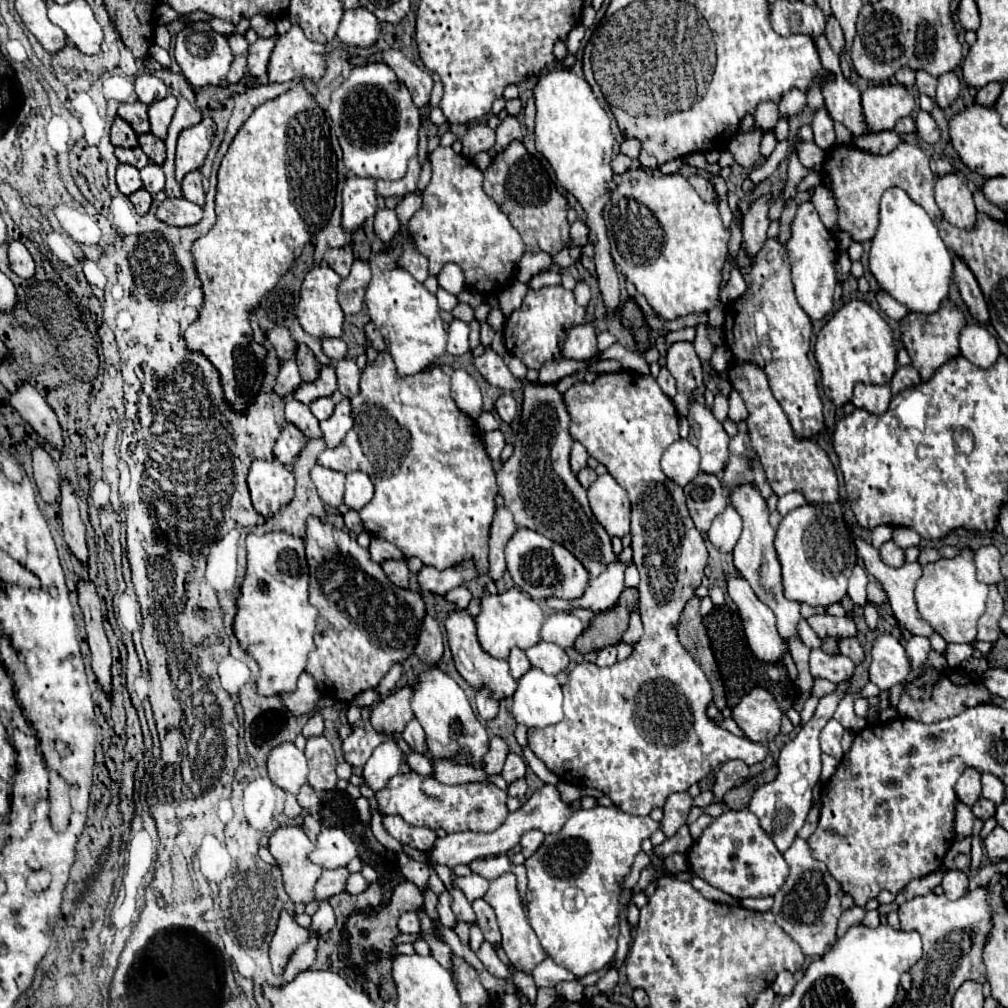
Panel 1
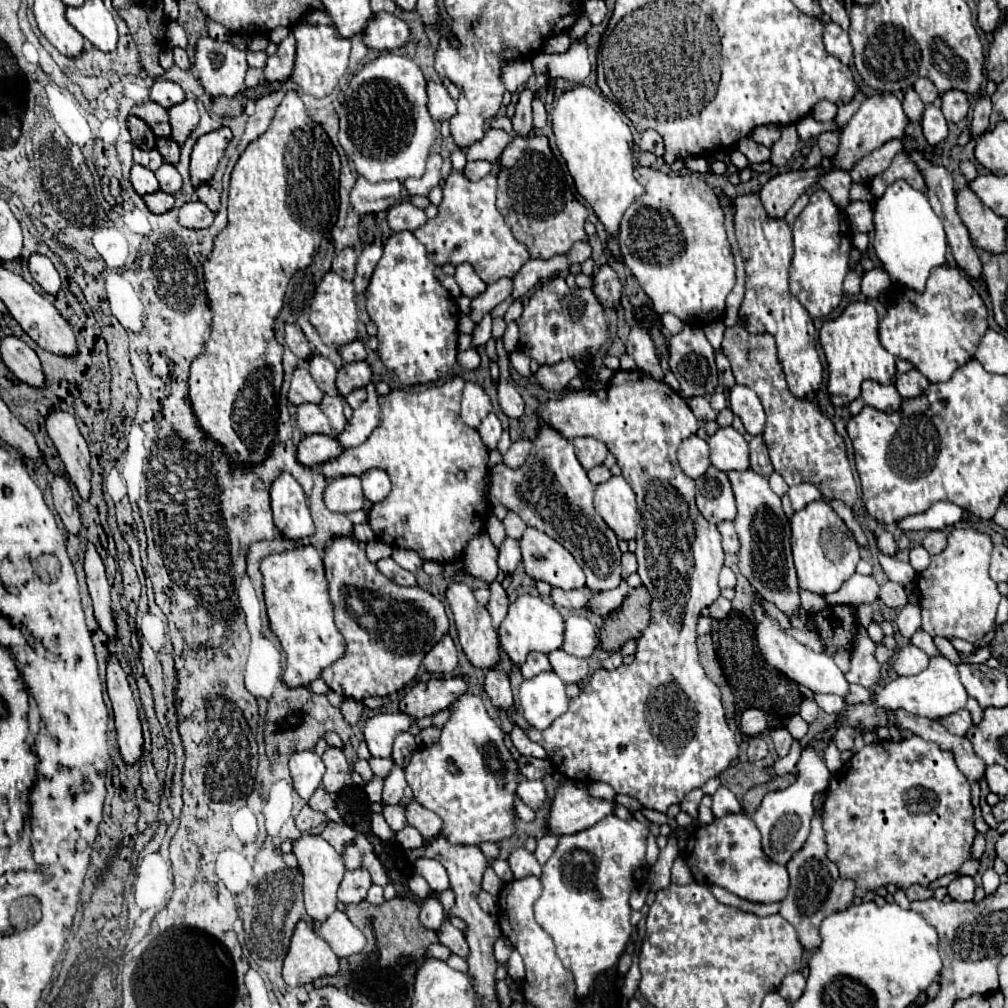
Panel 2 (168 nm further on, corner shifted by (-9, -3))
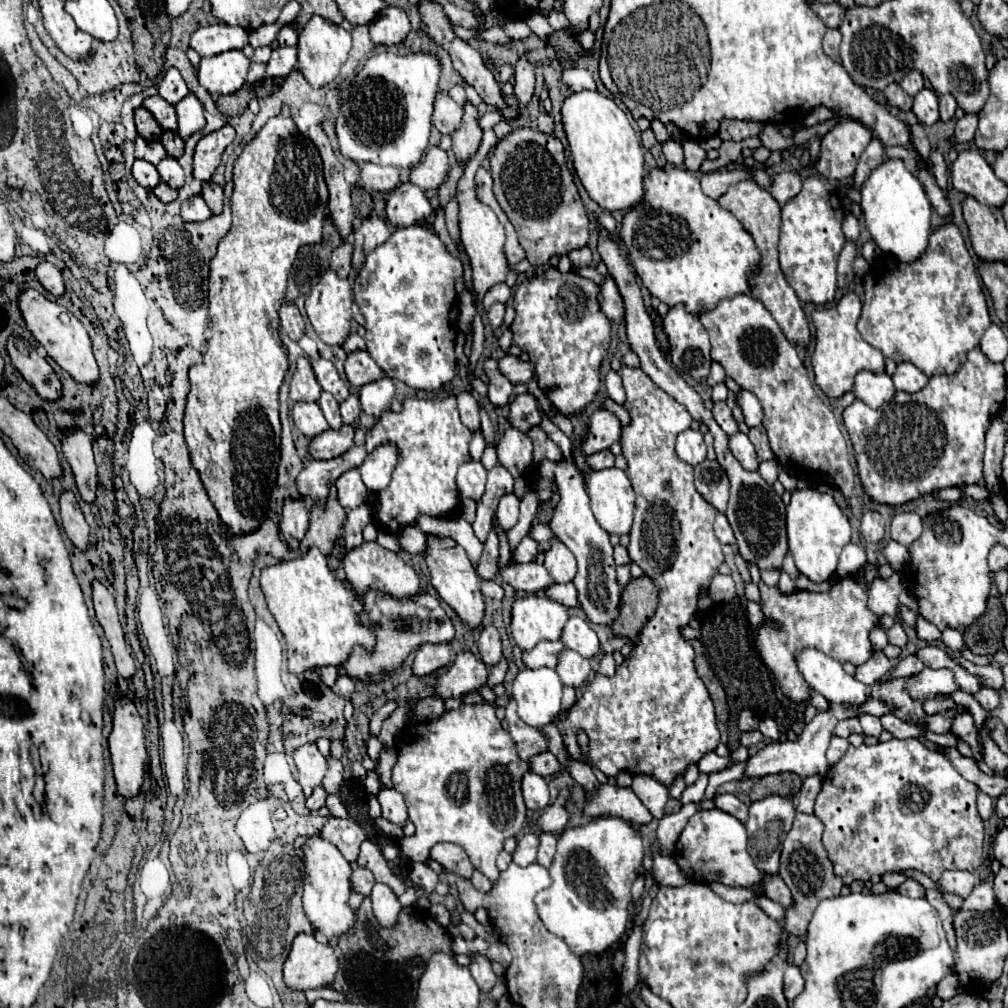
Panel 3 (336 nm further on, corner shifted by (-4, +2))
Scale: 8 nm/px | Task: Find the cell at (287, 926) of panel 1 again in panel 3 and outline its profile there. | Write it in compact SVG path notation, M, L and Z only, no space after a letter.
M298 934L294 938L292 950L288 954L288 960L284 964L284 982L292 990L310 990L310 988L324 988L334 982L334 976L338 972L338 956L334 954L334 946L320 944L310 934Z

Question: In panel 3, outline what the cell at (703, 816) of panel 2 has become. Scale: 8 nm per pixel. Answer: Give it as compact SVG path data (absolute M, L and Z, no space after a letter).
M700 772L700 774L698 774L698 780L696 780L694 784L690 784L690 786L684 788L684 792L682 792L682 796L680 796L682 804L688 804L688 802L700 802L700 800L704 798L706 784L708 784L708 776L706 776L704 772Z

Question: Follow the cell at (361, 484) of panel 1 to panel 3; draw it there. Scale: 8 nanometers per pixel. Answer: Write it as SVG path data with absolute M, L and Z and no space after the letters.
M380 444L366 456L358 470L370 492L380 492L390 484L390 476L396 464L398 464L396 444Z

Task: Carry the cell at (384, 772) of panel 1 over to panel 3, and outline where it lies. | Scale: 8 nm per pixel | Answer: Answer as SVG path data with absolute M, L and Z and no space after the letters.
M380 790L378 794L378 802L382 806L382 816L386 820L390 820L392 824L404 826L408 820L408 812L406 812L406 804L404 804L404 796L400 796L400 792L396 790Z

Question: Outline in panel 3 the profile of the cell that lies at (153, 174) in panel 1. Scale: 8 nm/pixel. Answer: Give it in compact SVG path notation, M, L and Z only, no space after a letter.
M166 156L166 158L164 158L156 168L158 168L162 180L164 180L170 188L178 190L178 188L184 186L184 170L182 170L182 166L178 164L176 158Z

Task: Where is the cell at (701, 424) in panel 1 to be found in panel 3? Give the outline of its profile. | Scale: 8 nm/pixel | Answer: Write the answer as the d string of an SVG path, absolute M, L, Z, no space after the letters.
M738 432L738 434L730 436L730 448L732 448L732 454L736 456L736 460L738 460L746 470L758 470L758 466L760 466L758 454L756 454L756 448L754 448L754 444L748 440L746 434Z

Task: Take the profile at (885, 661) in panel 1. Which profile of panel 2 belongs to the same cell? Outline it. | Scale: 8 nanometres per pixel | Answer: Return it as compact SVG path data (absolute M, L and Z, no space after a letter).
M907 645L903 649L897 651L897 659L893 663L893 669L897 671L899 677L911 677L911 675L917 675L921 673L929 663L929 657L917 649L915 645Z

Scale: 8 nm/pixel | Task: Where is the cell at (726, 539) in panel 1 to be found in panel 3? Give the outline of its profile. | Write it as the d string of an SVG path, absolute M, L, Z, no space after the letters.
M718 514L718 516L716 516L714 532L716 532L716 538L718 538L722 544L736 544L734 534L732 534L732 528L730 528L728 518L726 518L724 514Z

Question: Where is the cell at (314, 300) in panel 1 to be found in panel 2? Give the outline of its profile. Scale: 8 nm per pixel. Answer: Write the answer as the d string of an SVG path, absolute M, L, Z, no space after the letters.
M329 271L313 295L311 309L309 309L309 321L317 329L323 343L327 343L331 347L341 347L341 345L355 341L355 337L357 337L357 307L355 307L353 283L341 279L337 273Z

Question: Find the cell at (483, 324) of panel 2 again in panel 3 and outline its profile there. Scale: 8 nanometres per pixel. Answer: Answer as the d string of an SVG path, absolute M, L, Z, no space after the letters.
M506 282L496 284L486 292L484 300L482 300L482 306L488 310L494 302L498 302L498 300L508 300L510 294L512 294L512 288L510 288Z

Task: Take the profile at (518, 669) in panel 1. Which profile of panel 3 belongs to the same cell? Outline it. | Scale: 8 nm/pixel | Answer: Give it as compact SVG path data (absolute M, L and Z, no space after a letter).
M556 640L556 642L540 642L536 644L530 652L524 652L524 664L528 668L556 668L558 664L558 656L560 652L564 650L564 644L562 640Z

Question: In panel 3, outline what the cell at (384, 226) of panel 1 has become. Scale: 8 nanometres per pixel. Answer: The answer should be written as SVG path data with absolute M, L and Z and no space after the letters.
M404 182L390 192L390 198L386 202L386 216L396 228L412 226L414 222L426 220L430 214L432 206L424 190L420 190L412 182Z

